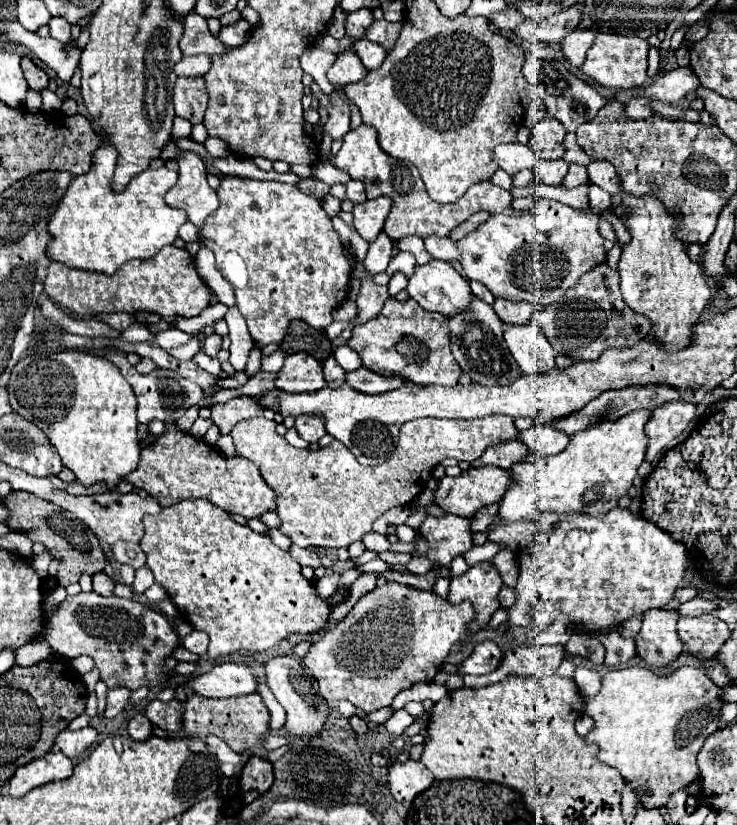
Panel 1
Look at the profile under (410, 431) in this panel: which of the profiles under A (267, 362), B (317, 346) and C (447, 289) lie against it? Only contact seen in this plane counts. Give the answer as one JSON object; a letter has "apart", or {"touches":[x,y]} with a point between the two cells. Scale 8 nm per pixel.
{"A":"apart","B":"apart","C":"apart"}

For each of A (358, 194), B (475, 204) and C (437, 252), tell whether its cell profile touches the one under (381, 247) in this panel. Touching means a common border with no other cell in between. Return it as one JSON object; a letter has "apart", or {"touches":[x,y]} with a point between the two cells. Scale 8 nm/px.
{"A":"apart","B":{"touches":[387,234]},"C":"apart"}

